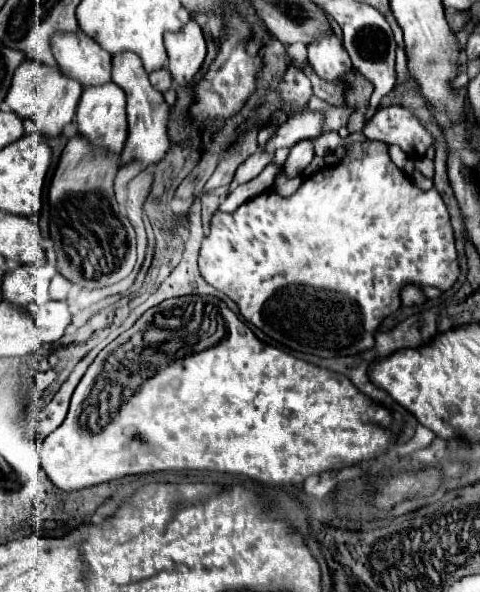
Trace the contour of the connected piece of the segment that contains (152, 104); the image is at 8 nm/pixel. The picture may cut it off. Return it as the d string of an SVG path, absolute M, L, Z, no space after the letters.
M121 52L119 56L113 56L113 82L123 88L127 94L127 120L129 120L129 136L125 142L125 156L123 160L135 158L141 162L143 168L159 162L167 148L169 148L169 138L167 138L167 112L169 106L163 100L163 94L159 94L151 84L149 84L149 74L145 72L145 66L141 64L141 58L133 52Z

